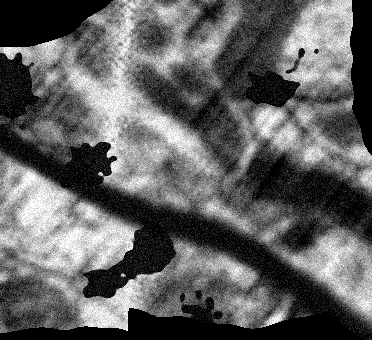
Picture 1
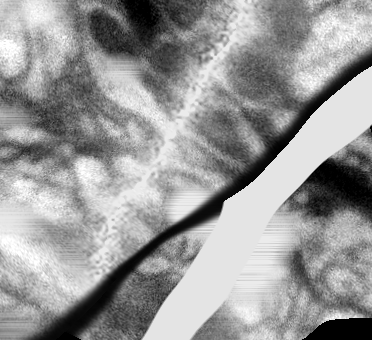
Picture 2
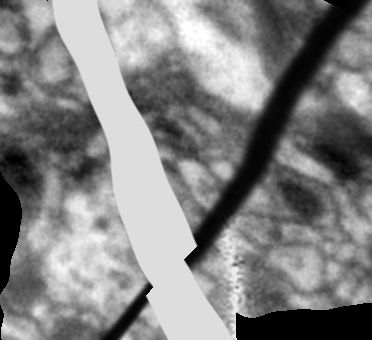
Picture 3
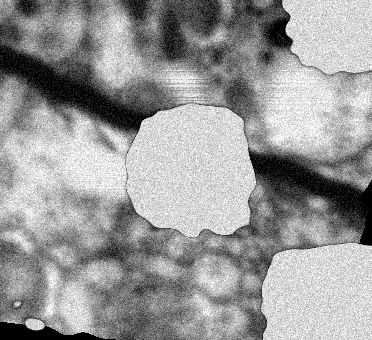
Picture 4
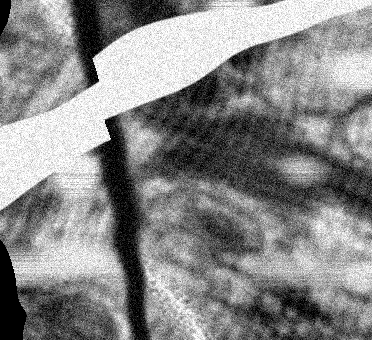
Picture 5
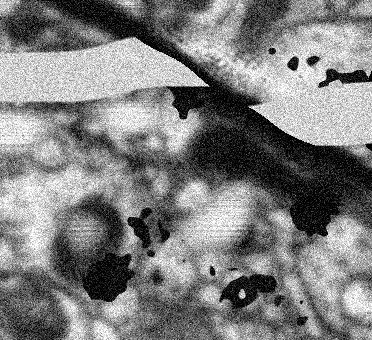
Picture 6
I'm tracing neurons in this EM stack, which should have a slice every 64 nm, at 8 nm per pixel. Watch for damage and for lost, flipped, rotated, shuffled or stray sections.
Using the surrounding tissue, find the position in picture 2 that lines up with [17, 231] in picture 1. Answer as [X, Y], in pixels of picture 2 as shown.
[0, 250]

